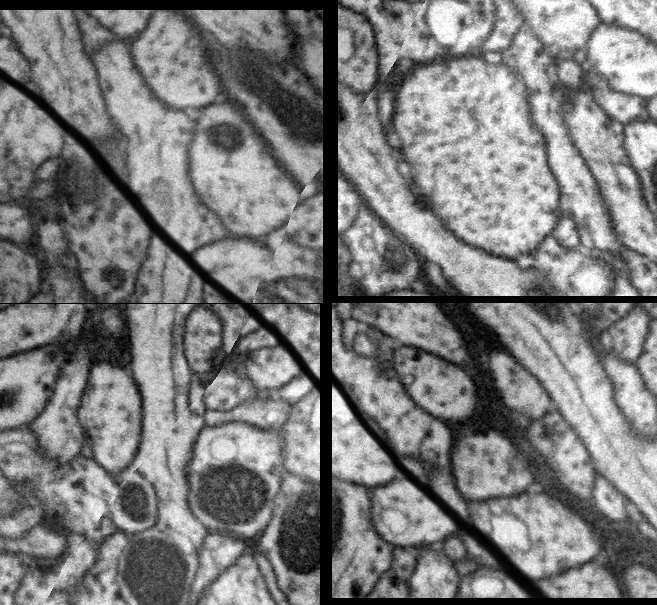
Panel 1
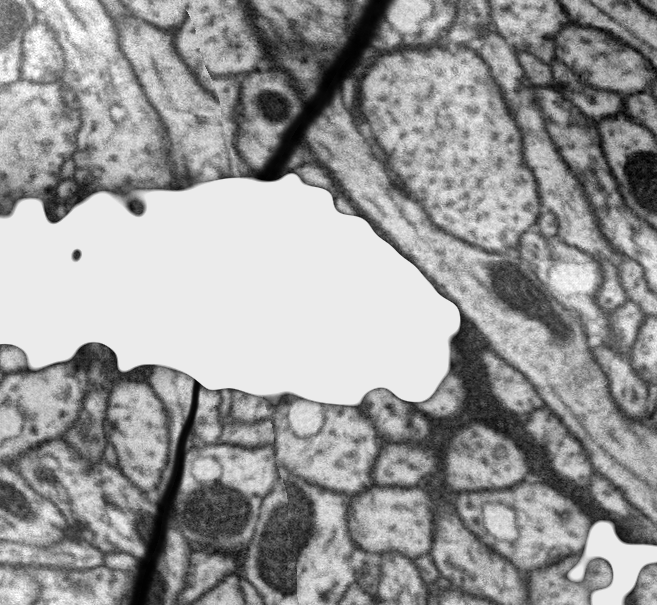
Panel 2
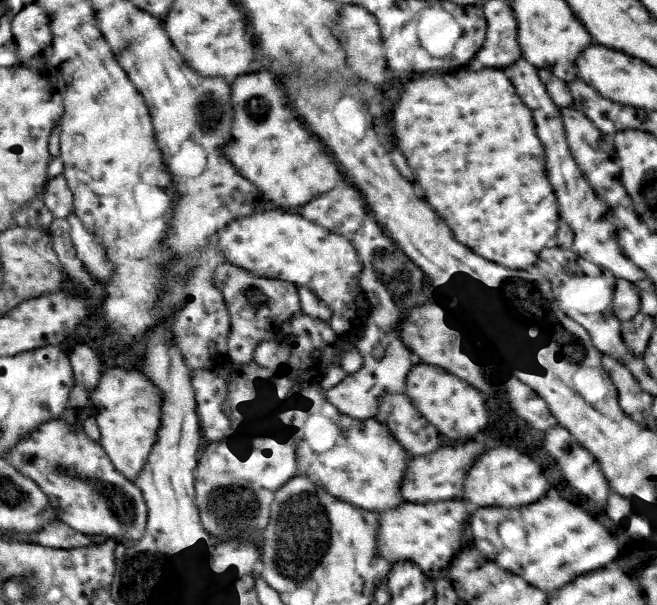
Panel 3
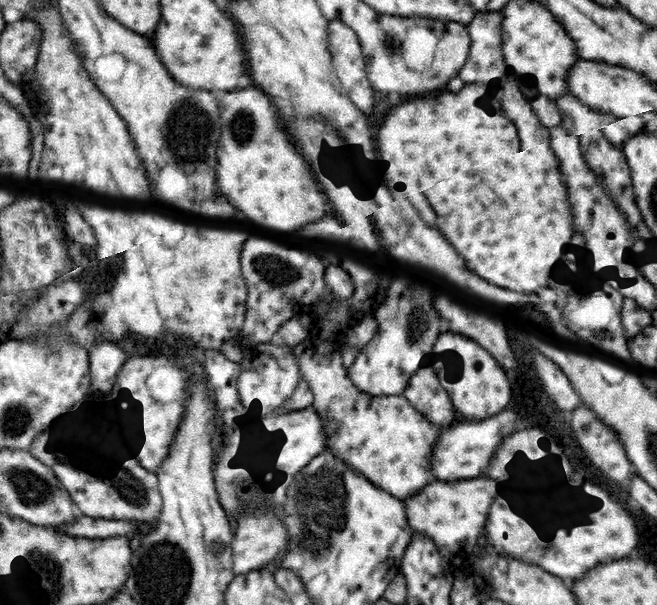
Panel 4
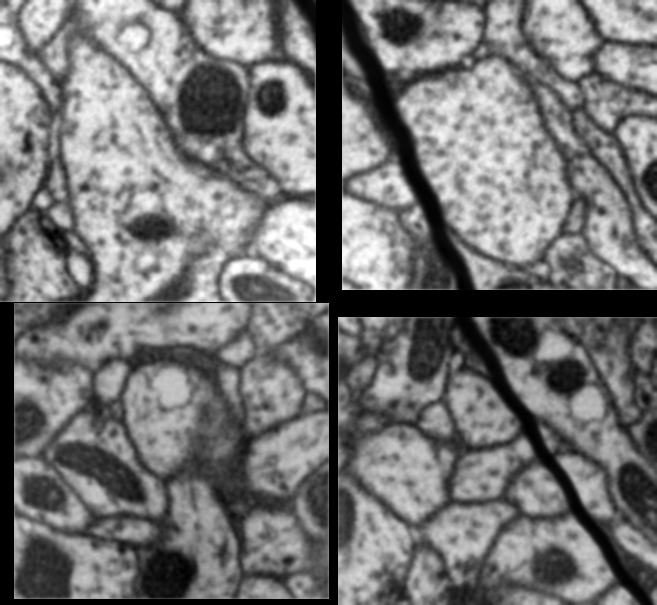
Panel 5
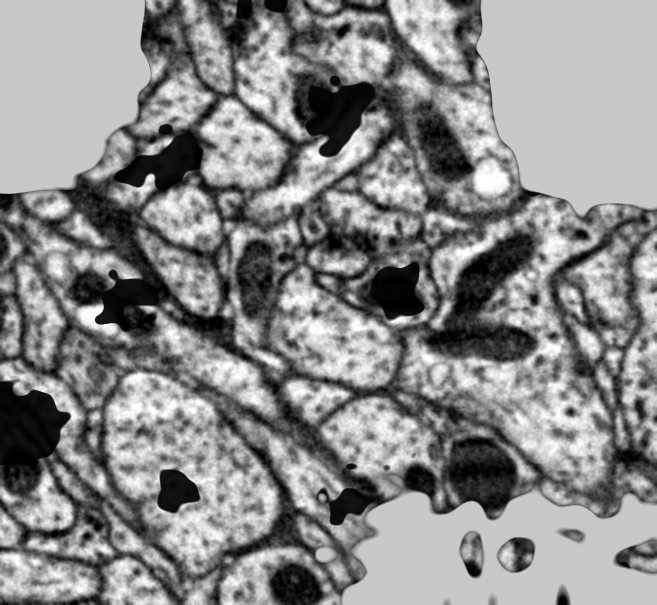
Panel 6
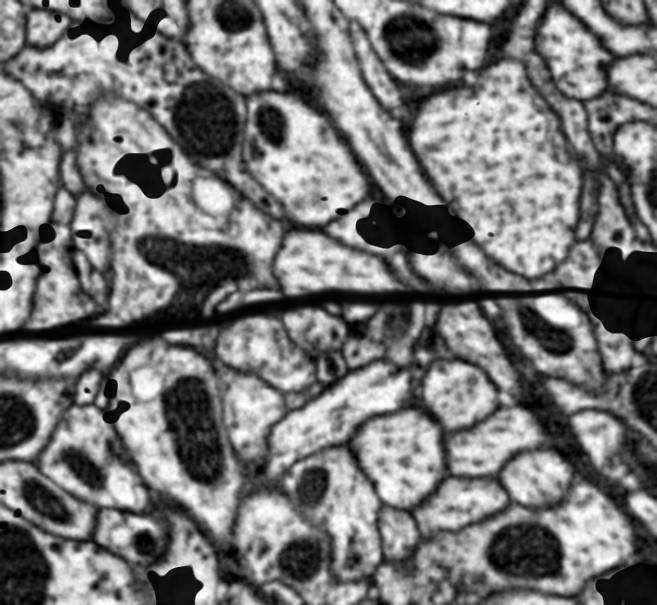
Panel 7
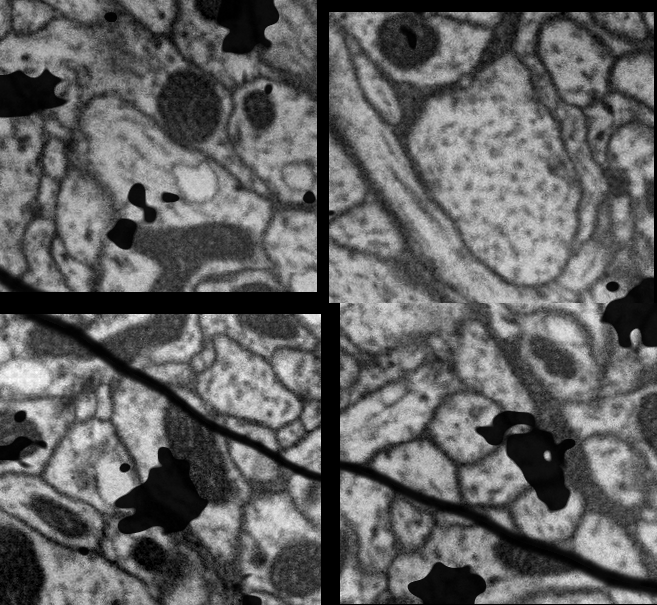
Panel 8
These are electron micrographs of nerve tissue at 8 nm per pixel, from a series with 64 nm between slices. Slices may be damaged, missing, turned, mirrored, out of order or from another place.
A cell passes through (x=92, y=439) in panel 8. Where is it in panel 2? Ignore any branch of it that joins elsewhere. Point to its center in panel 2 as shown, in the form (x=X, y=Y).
(x=101, y=501)

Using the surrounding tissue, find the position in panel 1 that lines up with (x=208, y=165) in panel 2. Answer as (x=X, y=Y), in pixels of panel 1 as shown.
(x=162, y=174)

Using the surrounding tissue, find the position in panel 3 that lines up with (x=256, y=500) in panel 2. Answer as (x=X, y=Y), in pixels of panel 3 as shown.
(x=268, y=494)

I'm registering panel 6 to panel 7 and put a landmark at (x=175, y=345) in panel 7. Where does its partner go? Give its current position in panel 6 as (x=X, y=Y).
(x=469, y=218)

